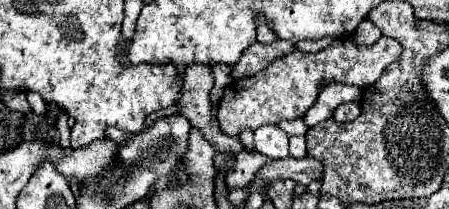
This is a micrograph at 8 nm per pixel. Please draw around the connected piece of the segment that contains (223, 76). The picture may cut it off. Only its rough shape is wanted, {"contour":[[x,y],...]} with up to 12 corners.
{"contour":[[210,65],[216,85],[210,99],[218,105],[224,87],[230,83],[230,65]]}

